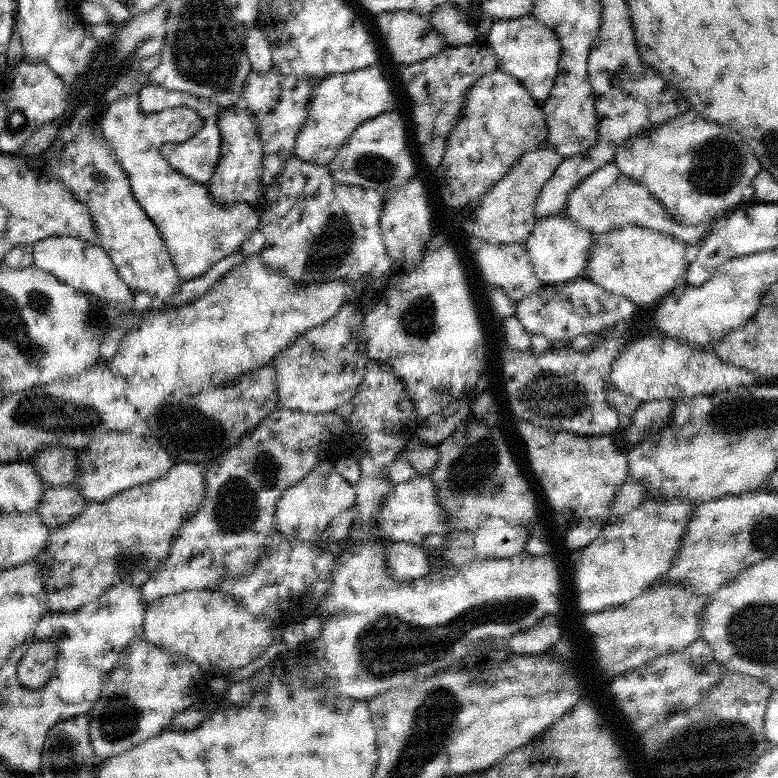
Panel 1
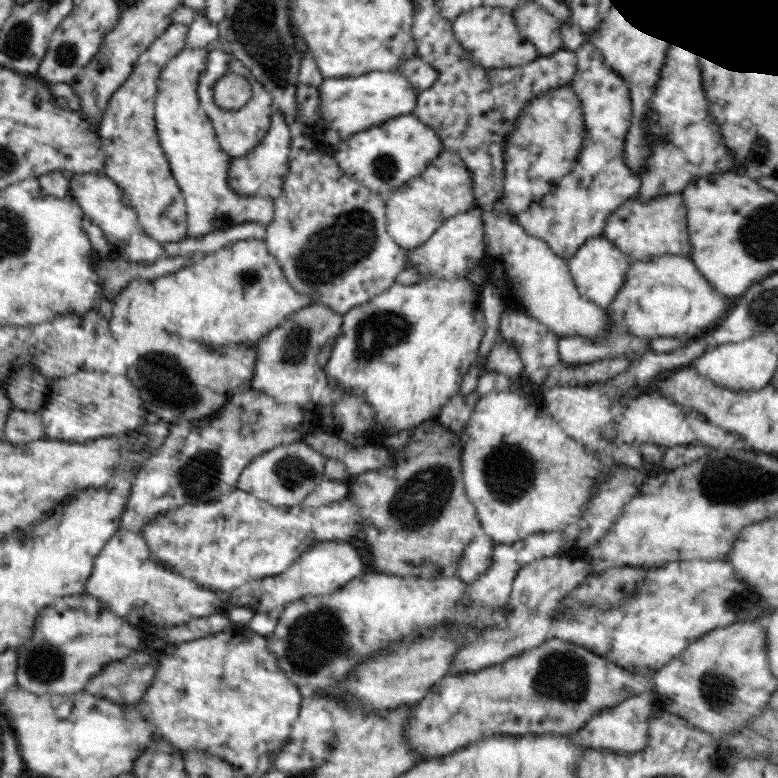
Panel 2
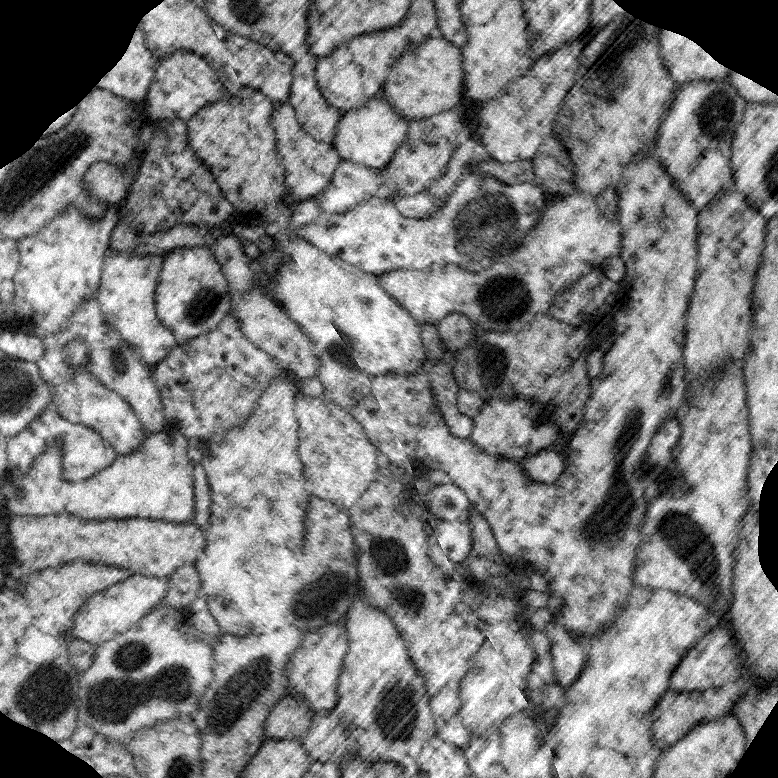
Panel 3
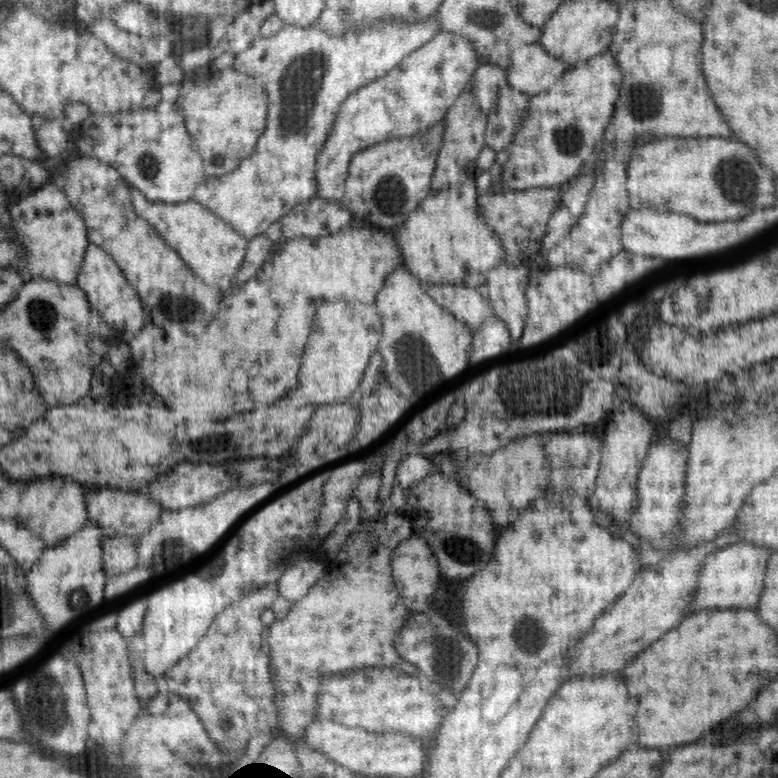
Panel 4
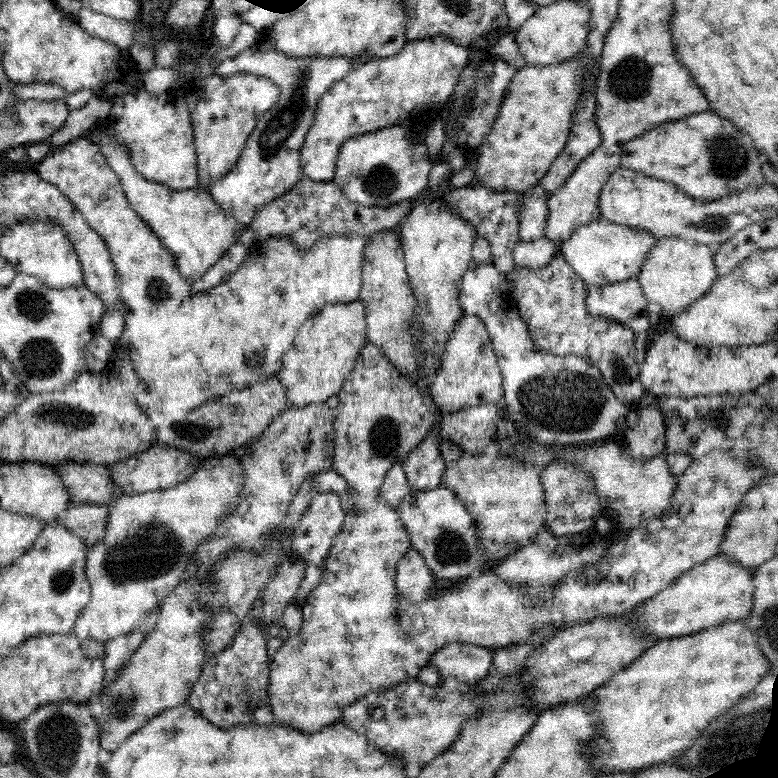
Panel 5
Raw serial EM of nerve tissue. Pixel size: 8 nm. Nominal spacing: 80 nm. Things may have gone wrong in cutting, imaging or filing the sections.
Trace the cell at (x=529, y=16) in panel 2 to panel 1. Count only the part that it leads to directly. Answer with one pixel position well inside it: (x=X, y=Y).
(x=460, y=32)

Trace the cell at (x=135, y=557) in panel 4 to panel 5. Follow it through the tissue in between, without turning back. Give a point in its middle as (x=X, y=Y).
(x=90, y=522)

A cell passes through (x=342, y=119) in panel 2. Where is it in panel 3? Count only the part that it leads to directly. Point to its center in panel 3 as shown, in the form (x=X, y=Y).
(x=126, y=294)

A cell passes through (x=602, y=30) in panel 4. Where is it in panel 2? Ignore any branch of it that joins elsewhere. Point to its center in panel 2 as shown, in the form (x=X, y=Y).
(x=578, y=210)

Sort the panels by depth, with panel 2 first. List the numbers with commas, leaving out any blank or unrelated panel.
2, 1, 3, 5, 4

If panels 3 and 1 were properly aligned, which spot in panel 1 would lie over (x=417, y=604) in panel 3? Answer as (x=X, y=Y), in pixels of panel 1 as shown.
(x=238, y=515)

